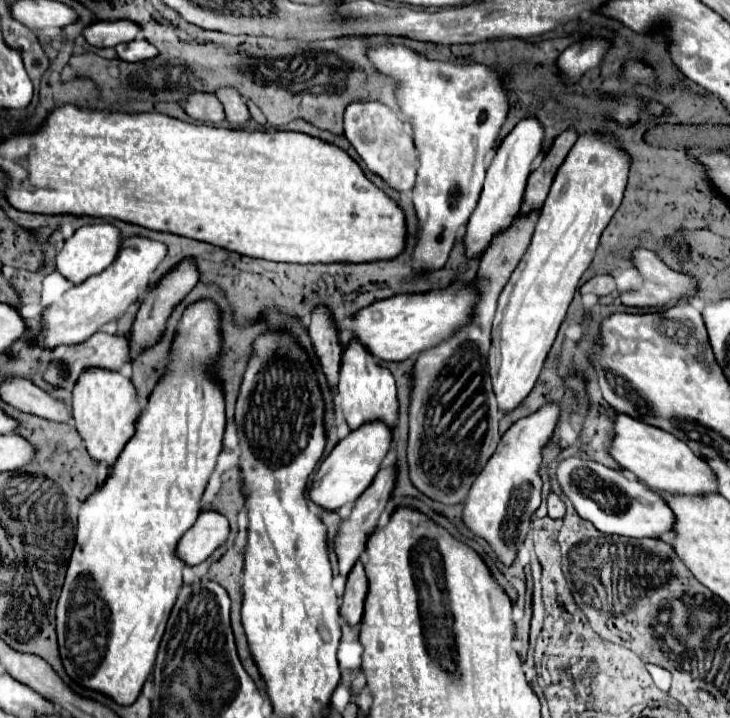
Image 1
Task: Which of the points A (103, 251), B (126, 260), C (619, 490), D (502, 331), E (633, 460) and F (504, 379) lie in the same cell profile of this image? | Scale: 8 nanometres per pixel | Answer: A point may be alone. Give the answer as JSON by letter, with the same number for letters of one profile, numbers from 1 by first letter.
{"A":1,"B":2,"C":3,"D":4,"E":5,"F":4}

